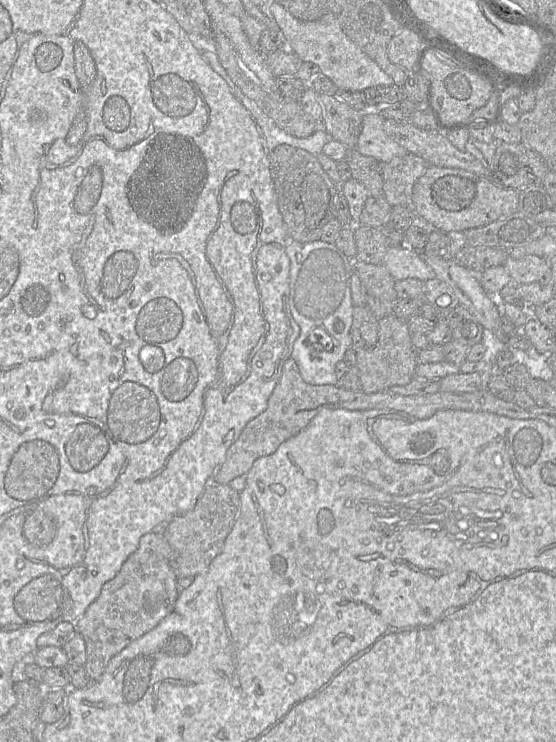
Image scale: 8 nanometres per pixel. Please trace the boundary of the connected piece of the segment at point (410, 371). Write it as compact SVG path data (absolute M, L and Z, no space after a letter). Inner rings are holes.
M393 313L377 321L378 340L374 347L356 351L356 368L359 371L361 391L366 394L386 391L390 387L408 384L415 377L416 349L411 341L407 322Z

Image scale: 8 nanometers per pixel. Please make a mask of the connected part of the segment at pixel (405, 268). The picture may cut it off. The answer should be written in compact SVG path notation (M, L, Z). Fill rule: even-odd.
M389 247L383 265L395 280L407 278L427 282L435 278L433 269L427 264L421 252L410 247Z

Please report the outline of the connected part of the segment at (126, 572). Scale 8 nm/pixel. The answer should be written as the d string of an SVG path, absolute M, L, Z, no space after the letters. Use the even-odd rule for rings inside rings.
M163 534L143 535L138 548L123 563L114 578L106 582L97 599L75 622L86 646L85 669L89 684L102 677L111 659L130 642L154 629L171 613L178 598L177 581L171 565L171 548Z

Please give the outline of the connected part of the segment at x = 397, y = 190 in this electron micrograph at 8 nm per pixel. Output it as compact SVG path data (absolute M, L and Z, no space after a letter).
M413 153L394 157L382 165L383 196L391 206L412 207L413 187L429 164Z

